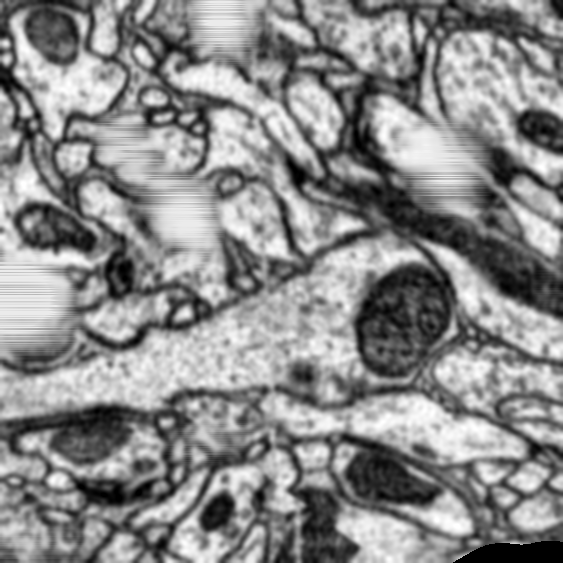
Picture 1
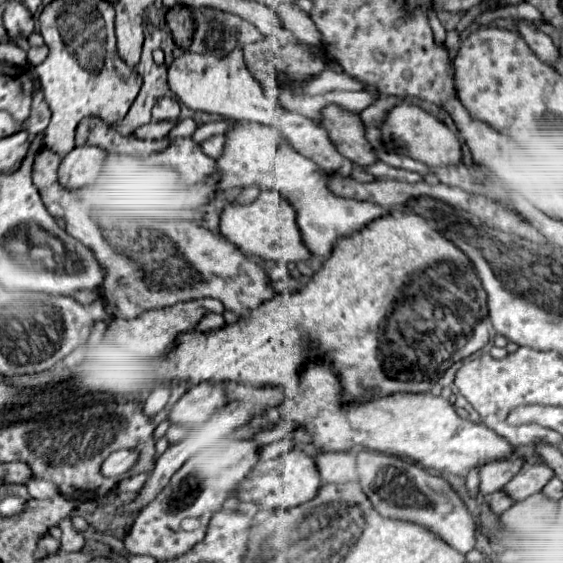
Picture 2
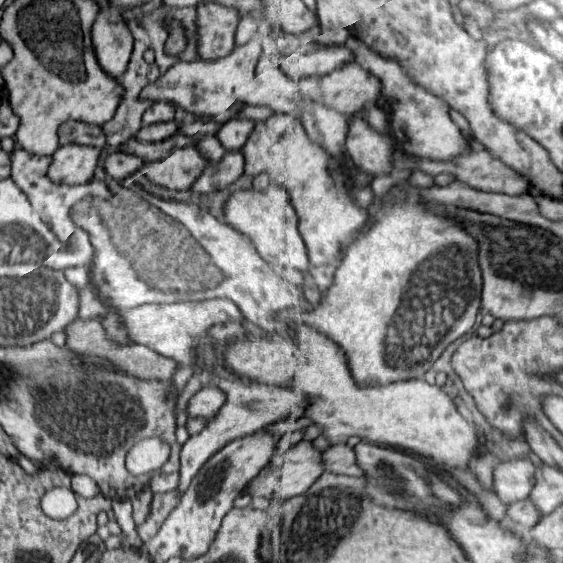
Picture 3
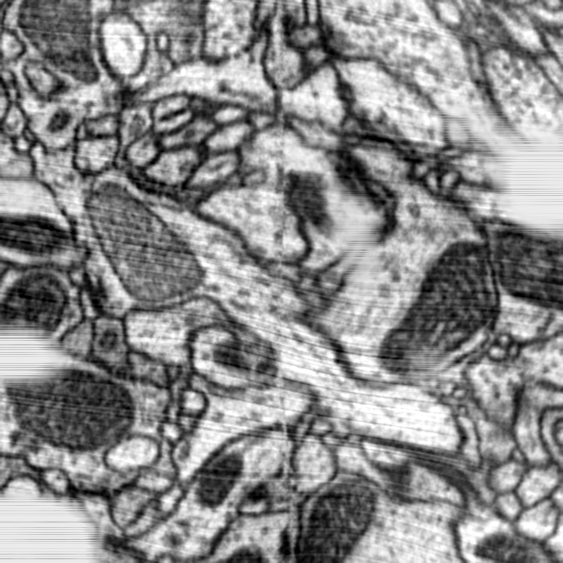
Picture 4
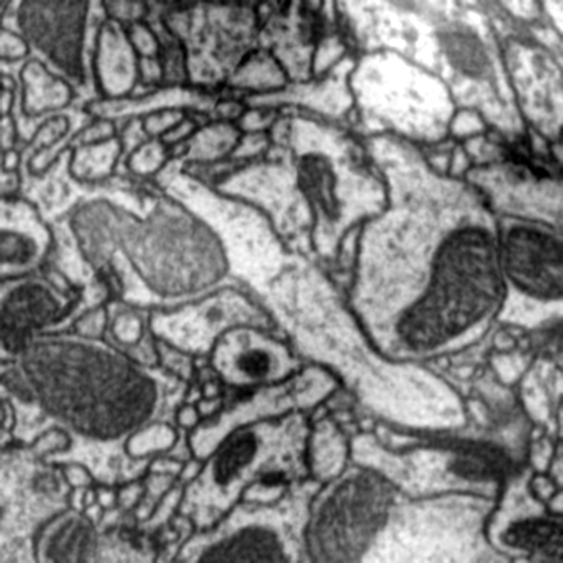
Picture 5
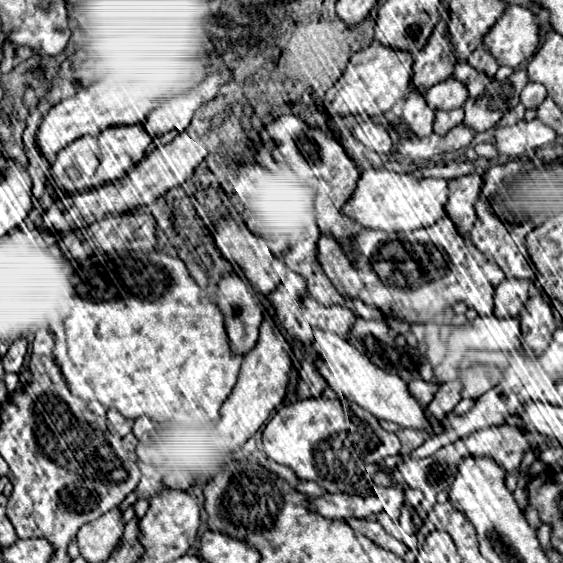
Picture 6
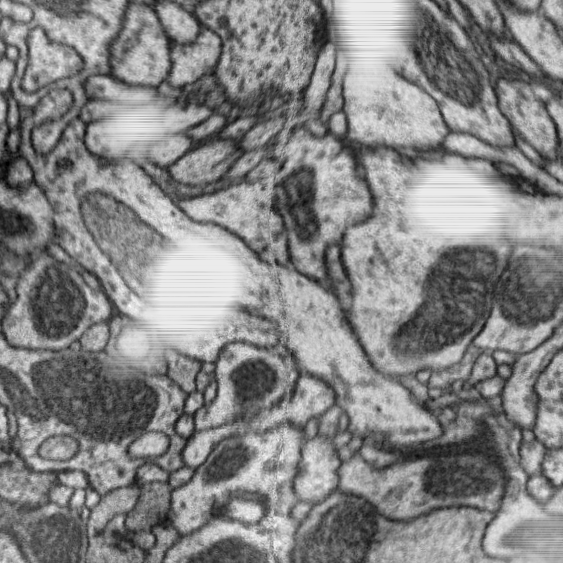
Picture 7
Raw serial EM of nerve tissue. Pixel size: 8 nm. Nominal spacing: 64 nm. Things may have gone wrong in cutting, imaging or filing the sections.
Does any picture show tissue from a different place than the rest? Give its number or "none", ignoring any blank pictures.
6

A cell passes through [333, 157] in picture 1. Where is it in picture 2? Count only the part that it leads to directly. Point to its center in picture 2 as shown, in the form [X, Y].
[381, 171]

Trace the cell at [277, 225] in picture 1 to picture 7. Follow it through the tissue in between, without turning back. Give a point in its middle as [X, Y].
[242, 208]

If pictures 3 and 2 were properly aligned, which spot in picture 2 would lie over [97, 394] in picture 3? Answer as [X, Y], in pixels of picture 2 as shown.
[91, 409]

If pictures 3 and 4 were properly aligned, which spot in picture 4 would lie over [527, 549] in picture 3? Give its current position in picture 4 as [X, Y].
[502, 543]

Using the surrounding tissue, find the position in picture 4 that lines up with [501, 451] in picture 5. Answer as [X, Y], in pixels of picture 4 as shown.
[481, 465]

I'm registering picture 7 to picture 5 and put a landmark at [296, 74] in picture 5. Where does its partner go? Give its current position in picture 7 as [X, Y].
[298, 85]

